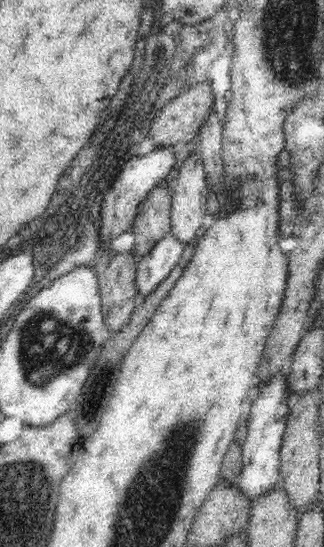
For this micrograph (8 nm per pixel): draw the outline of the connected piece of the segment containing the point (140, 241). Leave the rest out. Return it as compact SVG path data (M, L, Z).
M164 180L139 205L130 229L135 237L132 252L138 253L138 257L144 257L155 243L171 231L171 197L172 191Z

